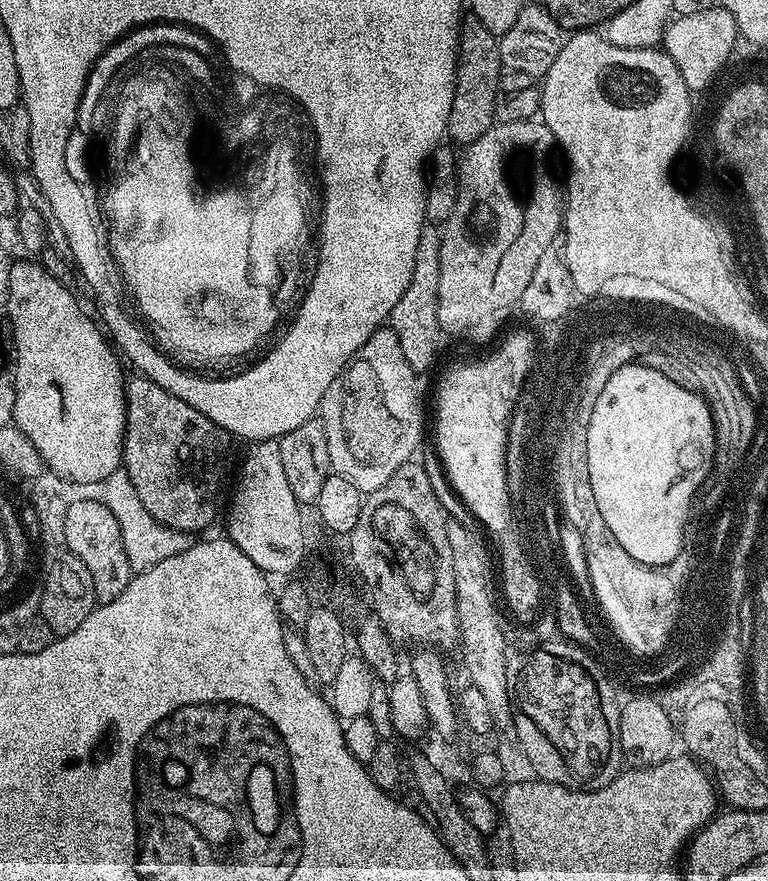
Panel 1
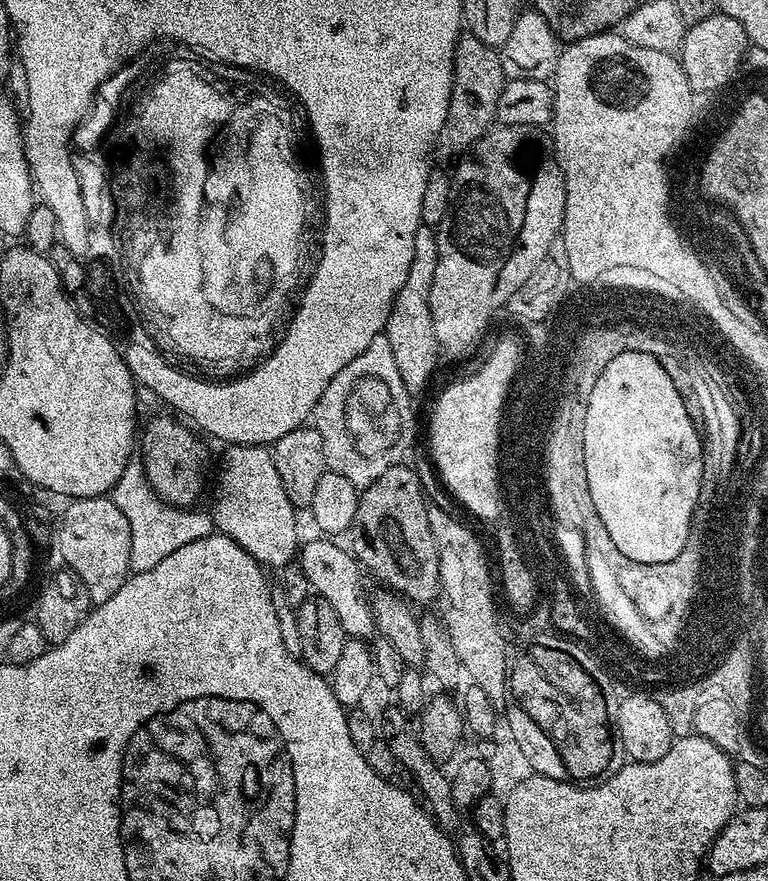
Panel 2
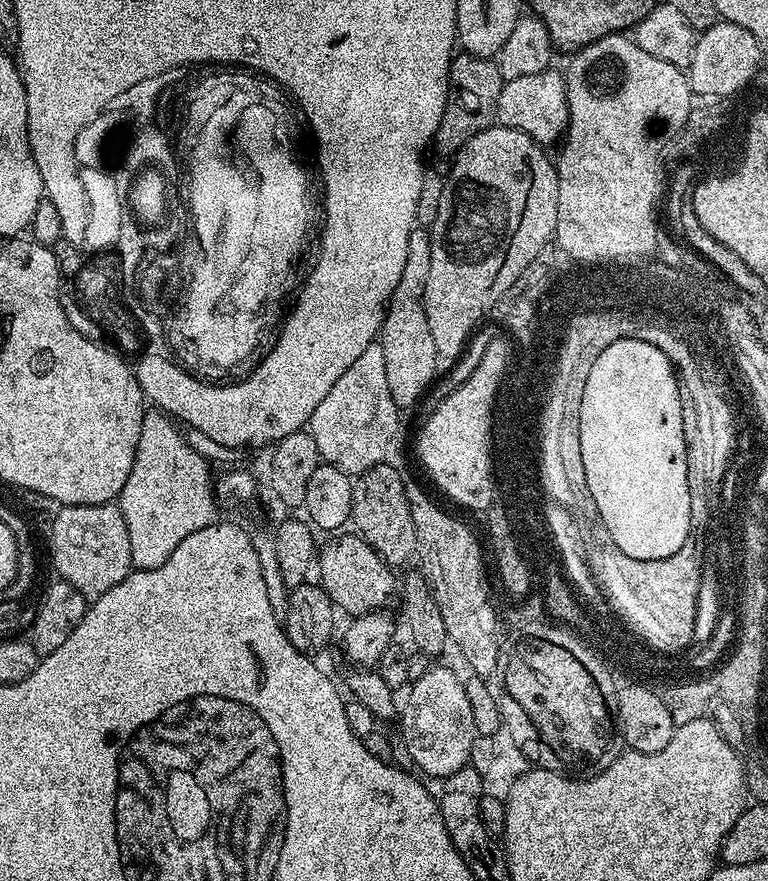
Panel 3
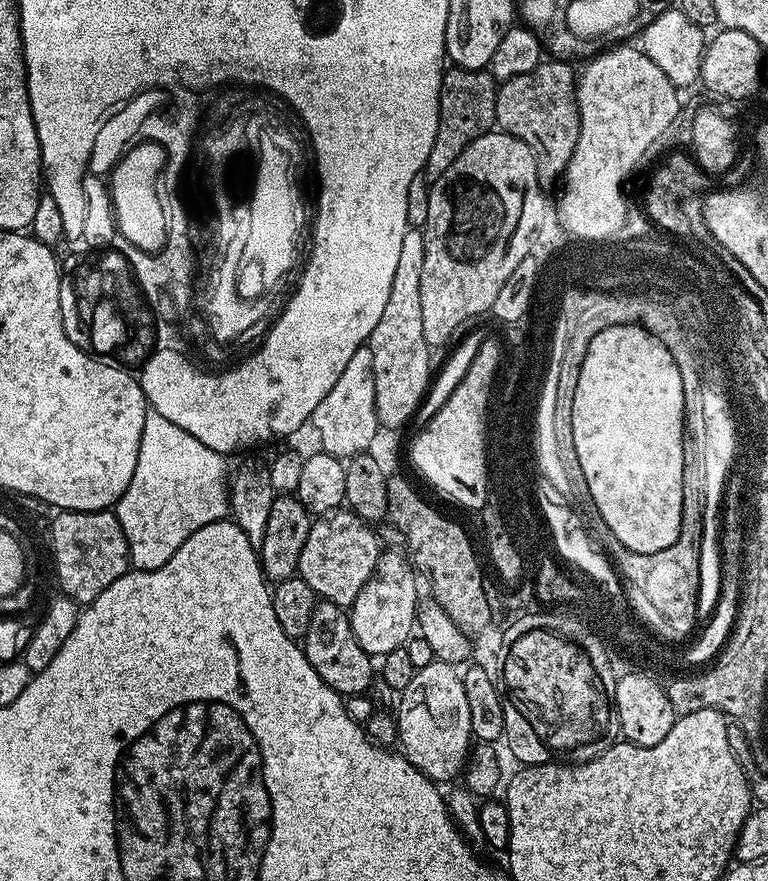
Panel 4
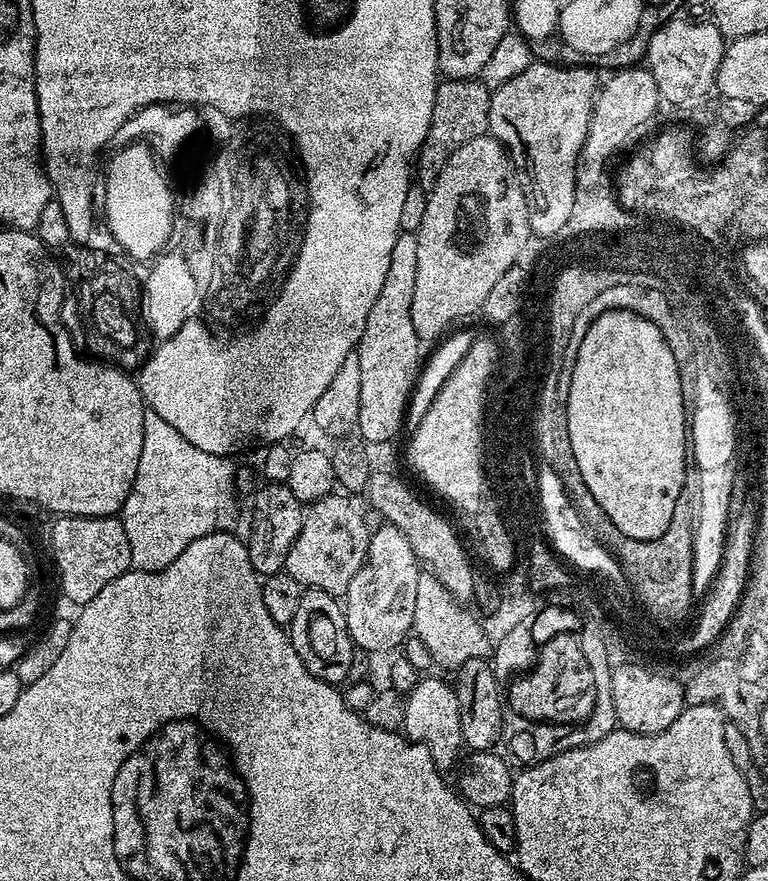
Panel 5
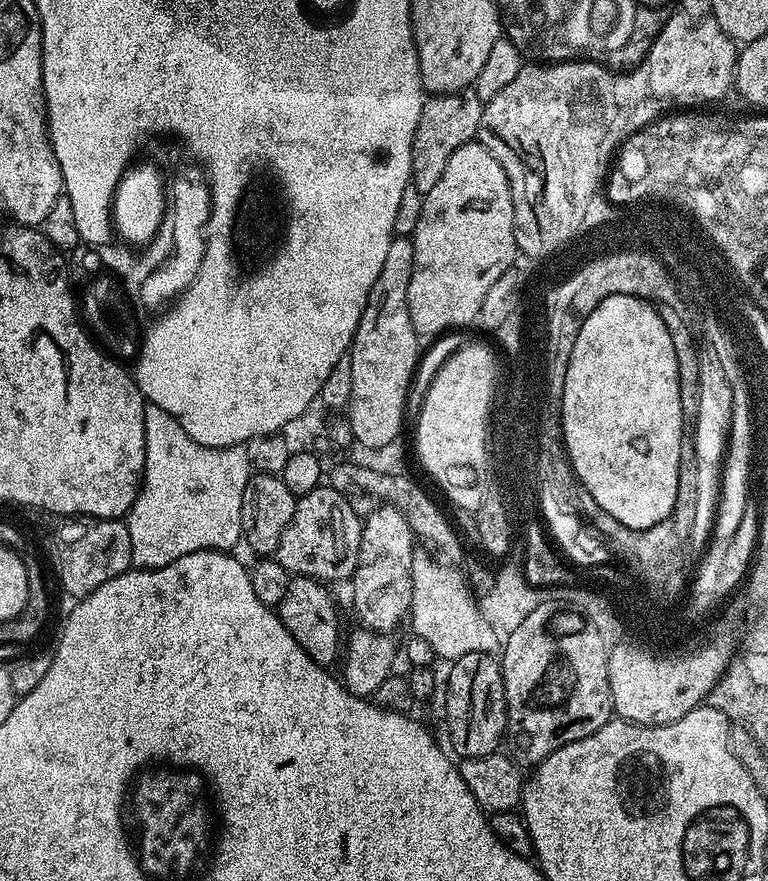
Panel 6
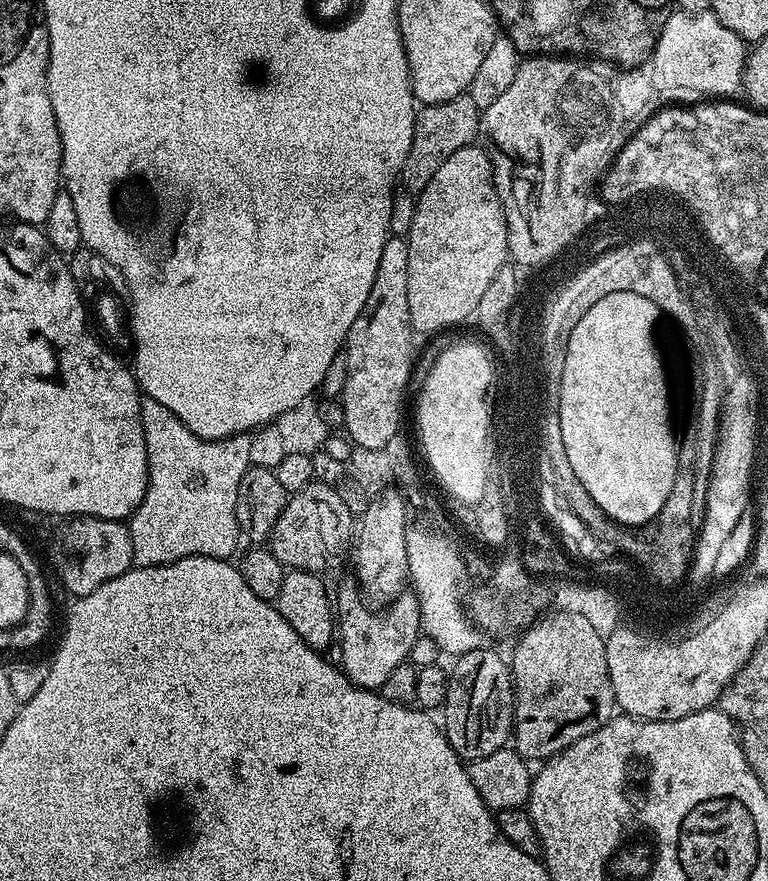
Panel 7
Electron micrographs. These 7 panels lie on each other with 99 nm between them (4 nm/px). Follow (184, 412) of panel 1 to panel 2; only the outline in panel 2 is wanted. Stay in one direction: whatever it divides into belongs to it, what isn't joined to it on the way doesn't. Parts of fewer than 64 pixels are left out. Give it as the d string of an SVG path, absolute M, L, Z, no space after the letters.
M167 415L154 417L145 428L143 425L142 467L148 486L156 491L161 500L175 504L177 508L192 508L195 500L204 492L204 467L208 464L208 452L200 441L202 436L199 431L193 430L183 419Z

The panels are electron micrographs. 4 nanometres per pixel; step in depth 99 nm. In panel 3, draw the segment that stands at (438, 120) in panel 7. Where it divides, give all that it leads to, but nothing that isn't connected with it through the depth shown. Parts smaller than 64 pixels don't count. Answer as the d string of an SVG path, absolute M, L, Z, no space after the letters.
M466 51L453 55L448 71L448 101L434 137L434 149L436 148L438 155L455 157L456 153L462 150L462 146L466 146L466 142L474 138L474 134L493 127L498 94L502 94L504 82L495 59L472 56Z

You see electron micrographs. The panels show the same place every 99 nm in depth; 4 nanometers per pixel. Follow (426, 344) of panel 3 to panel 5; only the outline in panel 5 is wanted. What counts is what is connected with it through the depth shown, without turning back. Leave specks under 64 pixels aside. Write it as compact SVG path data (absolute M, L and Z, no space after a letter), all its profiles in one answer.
M401 232L390 250L390 266L386 282L370 306L366 330L356 345L362 370L362 402L358 402L358 435L365 444L375 446L395 438L405 427L405 412L422 367L422 341L410 318L410 302L414 302L414 282L418 275L418 238L415 232Z

